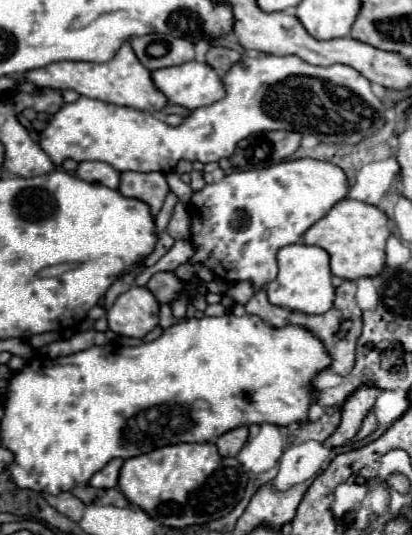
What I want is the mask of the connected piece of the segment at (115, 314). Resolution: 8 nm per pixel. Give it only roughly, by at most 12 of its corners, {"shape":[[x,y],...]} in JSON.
{"shape":[[133,285],[109,309],[109,329],[145,337],[159,323],[159,301]]}

